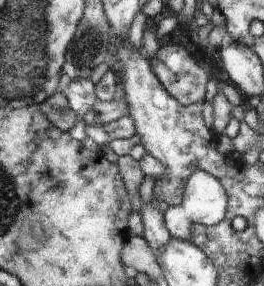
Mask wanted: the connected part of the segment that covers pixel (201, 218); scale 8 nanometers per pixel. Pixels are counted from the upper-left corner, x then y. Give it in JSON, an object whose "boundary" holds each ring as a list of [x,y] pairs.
{"boundary":[[[198,170],[194,172],[184,188],[183,203],[167,209],[164,213],[164,219],[170,237],[183,242],[191,240],[191,229],[193,224],[202,224],[203,226],[213,226],[219,224],[224,219],[228,207],[225,187],[210,174]]]}

